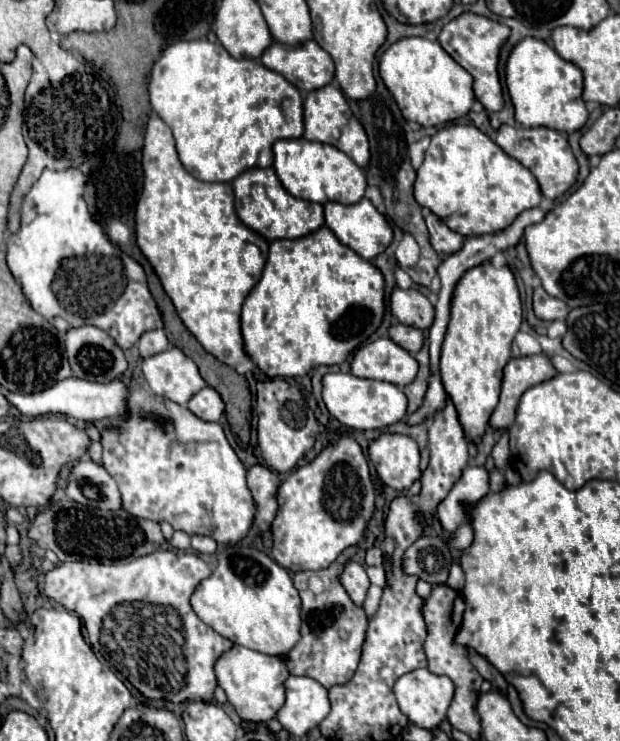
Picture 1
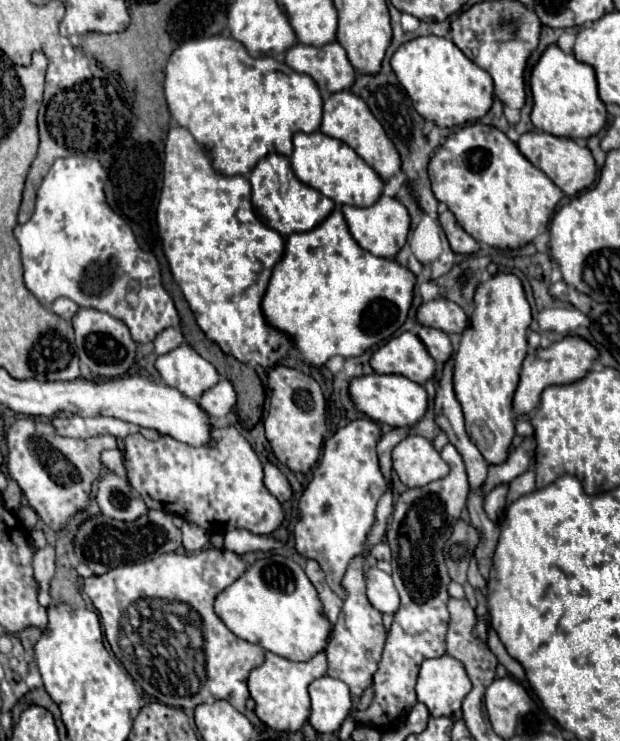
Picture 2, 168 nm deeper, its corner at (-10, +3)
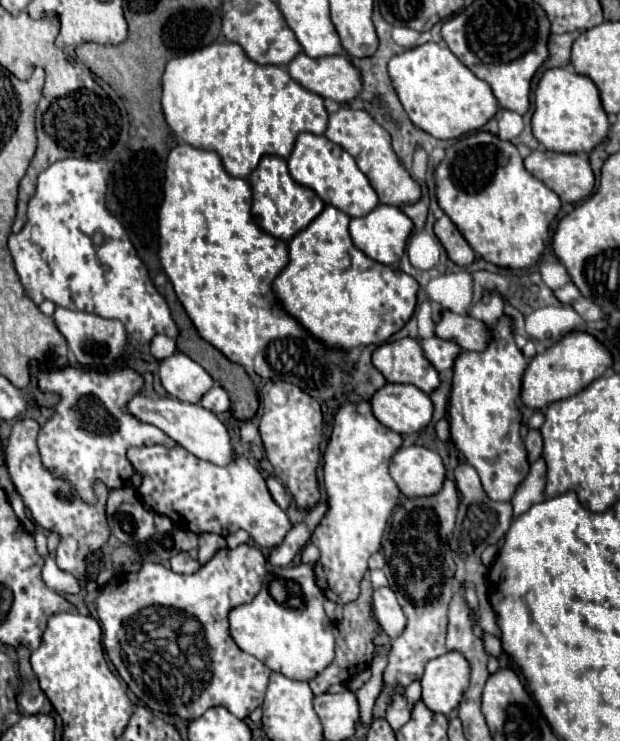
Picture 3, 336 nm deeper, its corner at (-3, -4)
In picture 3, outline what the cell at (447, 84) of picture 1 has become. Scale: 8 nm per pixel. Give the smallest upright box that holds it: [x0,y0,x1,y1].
[389,43,497,139]

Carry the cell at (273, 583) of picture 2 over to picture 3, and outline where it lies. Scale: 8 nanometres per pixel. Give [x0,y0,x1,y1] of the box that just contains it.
[229,565,333,681]

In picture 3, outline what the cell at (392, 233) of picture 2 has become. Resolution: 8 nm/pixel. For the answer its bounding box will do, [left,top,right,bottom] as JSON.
[349,205,413,265]

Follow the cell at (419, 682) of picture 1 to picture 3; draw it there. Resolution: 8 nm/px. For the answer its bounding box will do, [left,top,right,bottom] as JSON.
[421,651,469,715]

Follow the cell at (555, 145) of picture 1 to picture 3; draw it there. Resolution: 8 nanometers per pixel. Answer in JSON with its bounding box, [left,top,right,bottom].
[525,147,595,203]

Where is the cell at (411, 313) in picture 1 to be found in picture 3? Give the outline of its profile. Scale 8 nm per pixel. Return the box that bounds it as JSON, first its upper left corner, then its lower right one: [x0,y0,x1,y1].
[435,311,489,351]

